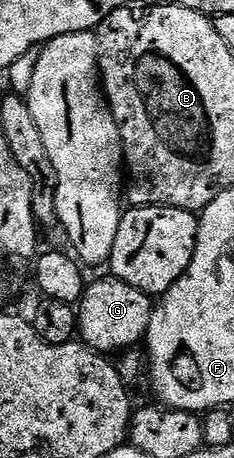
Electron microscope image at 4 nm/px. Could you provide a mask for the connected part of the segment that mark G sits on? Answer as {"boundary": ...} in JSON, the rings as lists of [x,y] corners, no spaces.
{"boundary":[[[105,276],[99,282],[91,281],[82,294],[81,302],[77,303],[78,334],[81,341],[91,350],[97,350],[107,356],[113,355],[113,350],[125,352],[137,347],[143,341],[148,332],[148,324],[154,315],[155,303],[151,295],[146,294],[140,288],[132,288],[132,284],[124,284],[124,280],[113,276]]]}

